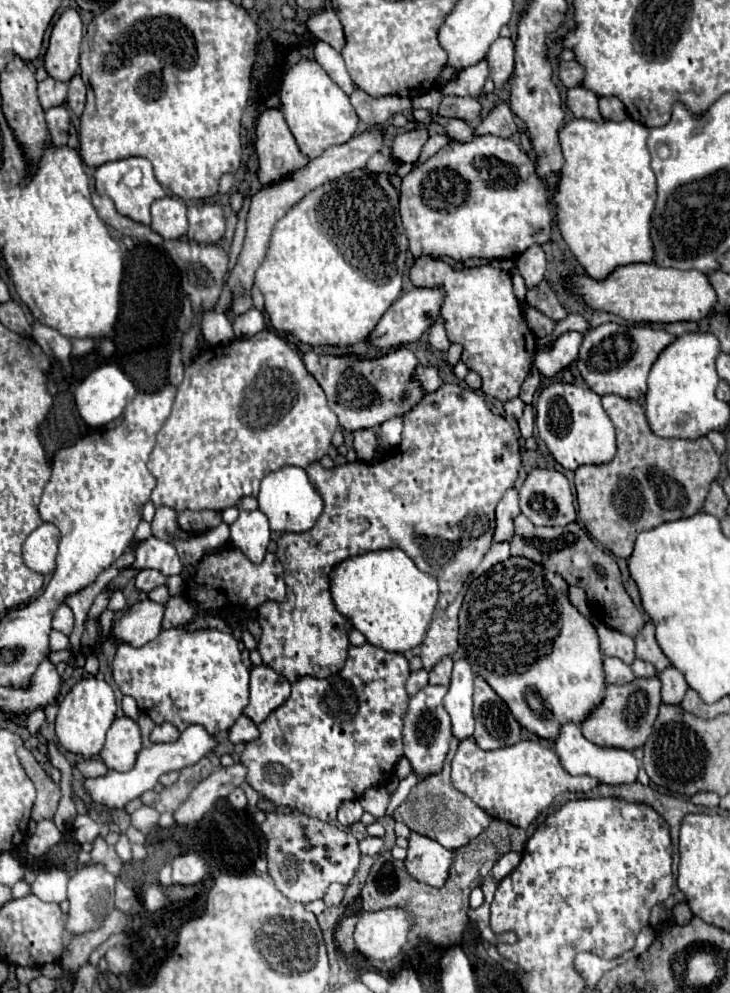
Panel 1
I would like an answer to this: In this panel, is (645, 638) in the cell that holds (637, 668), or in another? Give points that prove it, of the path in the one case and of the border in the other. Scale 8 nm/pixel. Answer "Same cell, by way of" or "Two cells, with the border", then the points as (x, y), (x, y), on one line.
Two cells, with the border (636, 658), (644, 660), (644, 662), (649, 662), (650, 664), (653, 664), (657, 672)

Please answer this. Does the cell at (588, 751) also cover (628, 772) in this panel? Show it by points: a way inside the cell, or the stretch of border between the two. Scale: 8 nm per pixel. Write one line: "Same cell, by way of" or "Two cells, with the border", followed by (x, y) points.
Same cell, by way of (608, 769)

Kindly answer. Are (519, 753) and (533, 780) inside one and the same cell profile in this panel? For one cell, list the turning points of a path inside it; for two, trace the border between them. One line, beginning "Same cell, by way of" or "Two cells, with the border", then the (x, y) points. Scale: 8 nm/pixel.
Same cell, by way of (520, 767)

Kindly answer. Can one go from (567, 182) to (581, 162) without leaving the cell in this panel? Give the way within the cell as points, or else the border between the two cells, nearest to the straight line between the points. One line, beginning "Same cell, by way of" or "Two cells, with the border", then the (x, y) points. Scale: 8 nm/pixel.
Same cell, by way of (579, 187)

